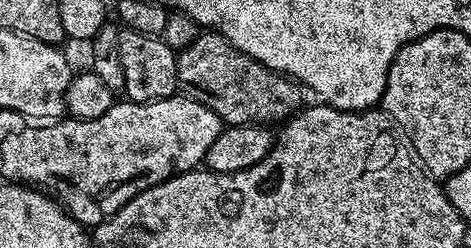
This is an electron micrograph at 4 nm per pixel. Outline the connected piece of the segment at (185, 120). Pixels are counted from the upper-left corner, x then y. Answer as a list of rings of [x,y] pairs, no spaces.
[[[173,96],[153,102],[120,100],[94,120],[80,120],[71,116],[56,120],[53,135],[58,140],[60,150],[56,178],[76,178],[76,221],[85,228],[94,228],[146,188],[157,186],[176,174],[197,169],[203,163],[206,152],[210,152],[210,144],[218,140],[225,125],[218,115],[206,108],[206,104],[198,104],[198,100],[187,96]]]

